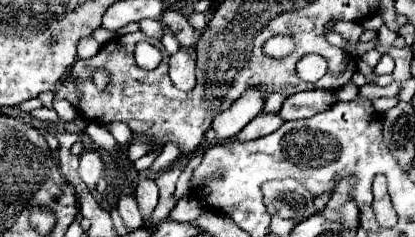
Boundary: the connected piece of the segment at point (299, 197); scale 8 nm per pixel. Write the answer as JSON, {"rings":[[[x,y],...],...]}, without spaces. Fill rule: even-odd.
{"rings":[[[294,178],[262,184],[266,210],[280,218],[308,218],[314,210],[314,196]]]}

